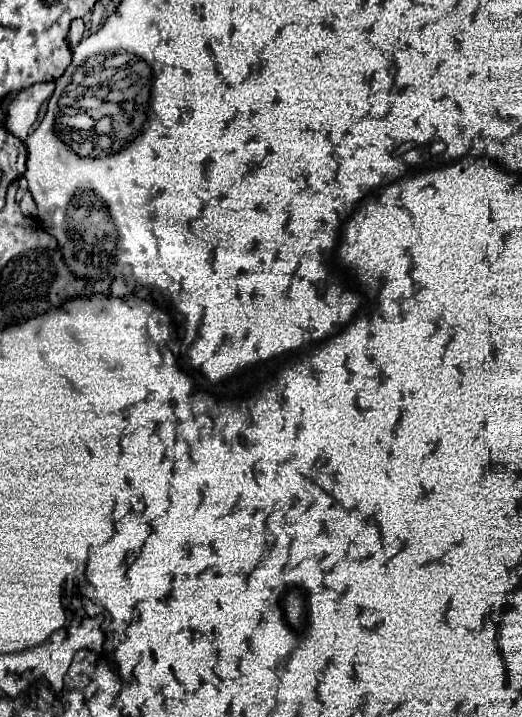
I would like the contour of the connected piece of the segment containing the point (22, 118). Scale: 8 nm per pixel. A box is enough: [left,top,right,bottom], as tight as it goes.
[6,83,54,141]

